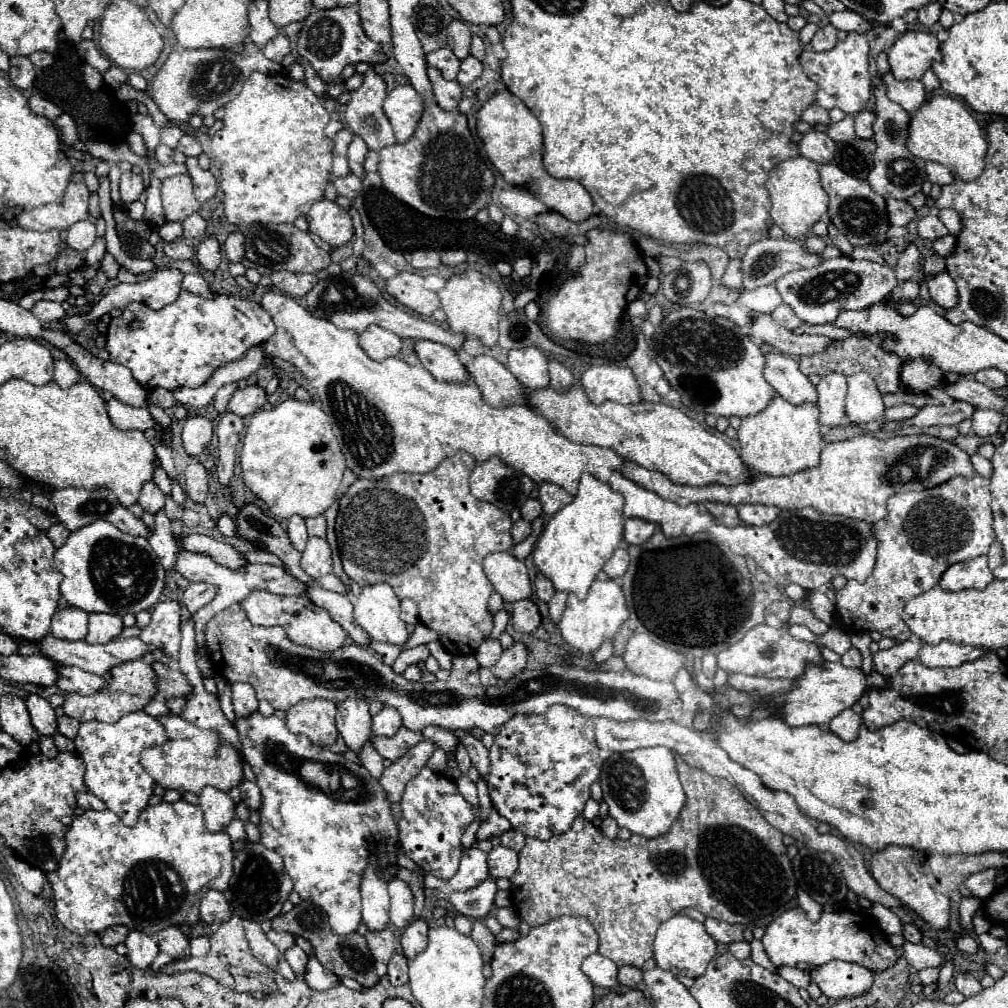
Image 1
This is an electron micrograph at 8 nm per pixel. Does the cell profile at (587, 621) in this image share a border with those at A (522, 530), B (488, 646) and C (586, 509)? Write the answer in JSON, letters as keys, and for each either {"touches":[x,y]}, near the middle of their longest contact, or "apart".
{"A":"apart","B":"apart","C":{"touches":[587,591]}}

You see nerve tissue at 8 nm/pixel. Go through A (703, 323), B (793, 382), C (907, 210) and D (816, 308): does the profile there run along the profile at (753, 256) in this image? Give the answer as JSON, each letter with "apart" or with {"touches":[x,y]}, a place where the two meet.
{"A":"apart","B":"apart","C":"apart","D":{"touches":[808,267]}}

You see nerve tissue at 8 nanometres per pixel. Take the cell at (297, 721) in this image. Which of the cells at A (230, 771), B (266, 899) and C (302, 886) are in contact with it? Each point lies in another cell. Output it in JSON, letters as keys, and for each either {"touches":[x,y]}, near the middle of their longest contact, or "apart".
{"A":"apart","B":"apart","C":{"touches":[304,735]}}

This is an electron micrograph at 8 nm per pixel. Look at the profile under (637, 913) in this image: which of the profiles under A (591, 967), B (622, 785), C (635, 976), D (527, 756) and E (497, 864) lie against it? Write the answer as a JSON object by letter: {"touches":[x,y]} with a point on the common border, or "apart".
{"A":{"touches":[608,958]},"B":{"touches":[674,822]},"C":{"touches":[631,966]},"D":{"touches":[554,834]},"E":{"touches":[517,866]}}

